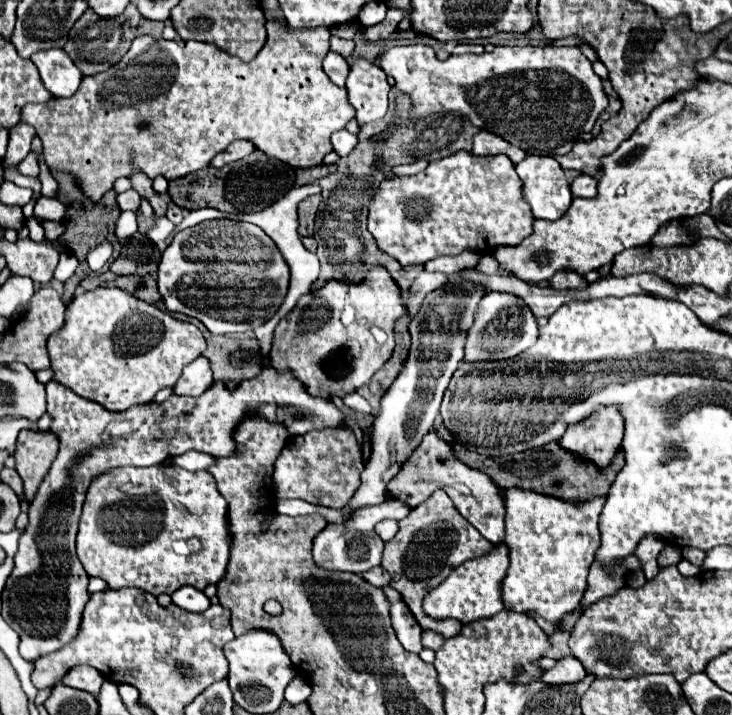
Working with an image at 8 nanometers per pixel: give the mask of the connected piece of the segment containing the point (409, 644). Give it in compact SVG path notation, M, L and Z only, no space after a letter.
M382 587L386 599L390 601L390 617L392 617L392 627L400 639L400 643L404 645L404 649L412 651L412 653L420 653L422 651L422 629L420 625L416 625L416 619L412 617L412 613L408 613L408 607L404 605L402 597L390 587Z

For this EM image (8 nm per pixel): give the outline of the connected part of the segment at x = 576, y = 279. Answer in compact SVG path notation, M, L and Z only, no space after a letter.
M560 269L554 273L552 279L548 279L550 287L554 289L586 289L588 281L584 279L584 275L572 271L572 269Z

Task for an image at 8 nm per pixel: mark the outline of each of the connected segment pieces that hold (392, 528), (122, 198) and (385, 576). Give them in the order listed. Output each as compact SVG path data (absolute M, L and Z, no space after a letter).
M380 521L380 525L376 525L376 533L382 541L390 541L398 531L398 523L396 521Z
M128 189L128 191L124 191L124 193L118 195L118 205L120 205L122 211L124 211L124 209L136 211L138 205L140 205L140 195L138 195L134 189Z
M376 567L376 569L370 569L370 573L364 573L362 575L364 579L368 579L372 585L376 585L376 587L382 587L382 583L390 583L391 575L386 571L386 569L382 569L382 567Z

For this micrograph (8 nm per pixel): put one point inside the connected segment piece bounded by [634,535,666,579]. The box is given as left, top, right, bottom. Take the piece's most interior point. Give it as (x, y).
(647, 551)

